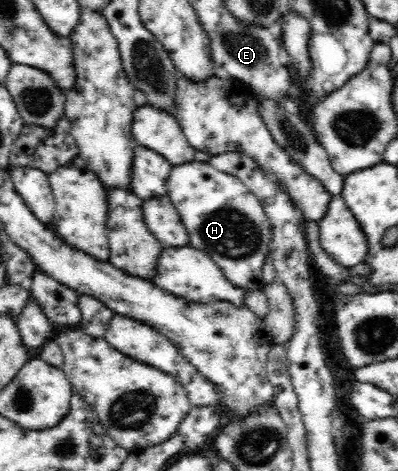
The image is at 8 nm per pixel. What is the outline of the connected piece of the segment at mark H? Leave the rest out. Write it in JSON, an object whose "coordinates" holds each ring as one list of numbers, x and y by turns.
{"coordinates":[[193,160,172,166,167,194,189,234,188,246,205,252,232,285,264,289,262,268,270,252,271,224,259,198,238,177]]}

